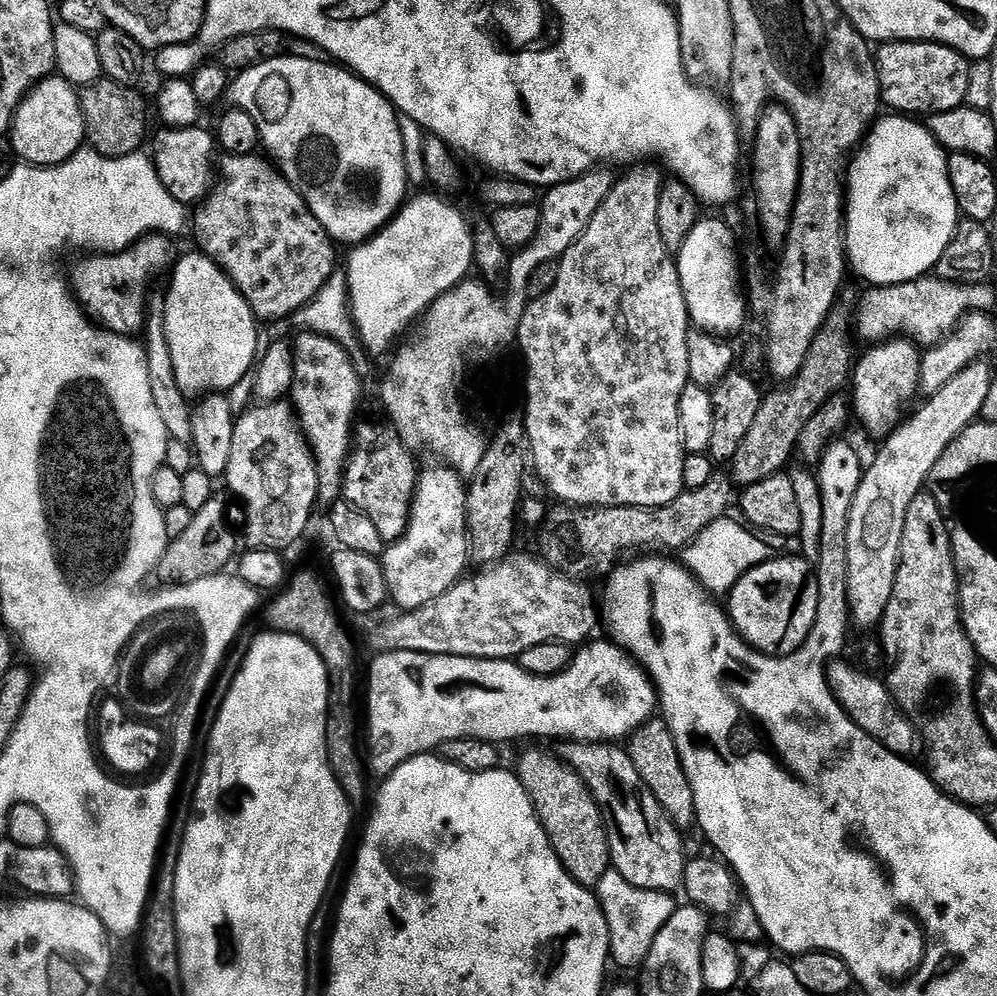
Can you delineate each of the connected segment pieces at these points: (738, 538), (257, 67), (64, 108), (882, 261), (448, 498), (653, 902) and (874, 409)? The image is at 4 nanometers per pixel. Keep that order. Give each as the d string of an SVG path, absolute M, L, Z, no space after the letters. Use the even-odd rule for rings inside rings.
M721 518L715 520L710 526L706 526L706 530L702 530L702 534L698 534L698 538L692 541L686 552L688 555L687 567L712 594L731 592L733 586L751 568L765 564L770 559L768 544L760 537L763 535L757 534L747 523L741 522L739 519L737 519L738 521L732 519Z
M291 54L261 59L243 69L237 76L240 77L237 80L235 77L230 84L231 103L237 108L246 110L251 116L258 117L260 138L263 147L265 149L268 147L269 153L267 152L267 155L278 165L281 174L302 194L302 198L310 206L314 218L318 218L318 222L322 222L322 226L327 230L333 241L339 242L341 245L343 245L342 243L348 244L347 246L363 244L364 241L371 240L404 207L410 196L410 191L408 192L410 169L408 159L404 157L404 139L400 129L401 117L392 107L391 102L380 93L379 88L372 87L368 81L361 80L355 72L339 63L329 62L327 59L307 60Z
M59 74L40 81L20 103L12 120L10 139L13 153L28 166L51 166L69 160L86 144L84 115L77 89Z
M888 114L877 119L846 168L844 250L847 263L872 286L905 284L929 275L956 233L962 213L948 177L949 153L919 119Z
M445 466L432 468L419 477L408 528L404 537L385 547L382 563L391 603L396 603L404 612L434 602L434 598L460 583L465 575L464 567L470 564L470 549L468 488L458 472Z
M615 870L602 874L594 891L606 918L611 963L620 968L636 968L639 964L641 967L647 961L650 946L654 946L654 938L658 938L662 926L670 922L668 900L673 893L630 886L630 882L626 882L626 878L622 878L622 874Z
M889 338L869 348L872 349L861 360L859 357L854 368L856 396L860 399L860 418L874 435L887 438L901 423L900 411L904 408L904 400L921 391L922 352L907 338Z

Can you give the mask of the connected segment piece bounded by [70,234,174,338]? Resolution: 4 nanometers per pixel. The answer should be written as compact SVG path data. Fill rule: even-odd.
M149 234L141 236L131 248L122 252L111 254L92 254L89 260L84 260L76 268L76 273L70 276L71 283L74 285L74 296L81 309L86 310L87 315L93 321L102 322L103 327L109 332L117 332L120 336L129 338L135 337L136 331L143 329L146 324L146 311L144 312L144 299L148 296L148 287L152 284L152 279L163 270L164 267L171 265L174 260L172 256L171 239L164 234Z

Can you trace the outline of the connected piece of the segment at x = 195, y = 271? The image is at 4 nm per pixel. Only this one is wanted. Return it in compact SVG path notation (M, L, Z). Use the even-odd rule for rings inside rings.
M197 254L197 256L184 256L175 261L174 269L176 273L172 276L172 285L168 288L168 301L162 305L164 313L164 329L166 330L166 338L170 346L170 358L174 362L174 374L176 381L181 390L184 391L185 396L189 398L204 398L209 394L228 394L231 388L236 388L244 380L244 375L253 371L254 365L258 360L258 351L256 352L256 327L258 321L252 315L252 308L244 300L243 294L238 291L235 284L233 284L230 277L223 272L216 263L213 262L208 256Z

